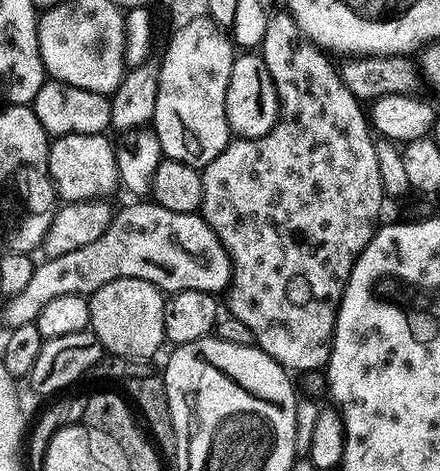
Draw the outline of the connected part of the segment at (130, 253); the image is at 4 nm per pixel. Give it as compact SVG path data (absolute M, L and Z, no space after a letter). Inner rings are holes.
M155 202L132 203L136 204L128 204L113 215L106 234L90 242L90 246L44 258L33 267L26 290L5 303L8 305L4 308L4 320L9 329L33 323L50 298L71 292L91 294L119 276L148 280L165 294L187 288L220 294L223 288L225 291L229 287L234 271L232 257L203 215L172 212Z

